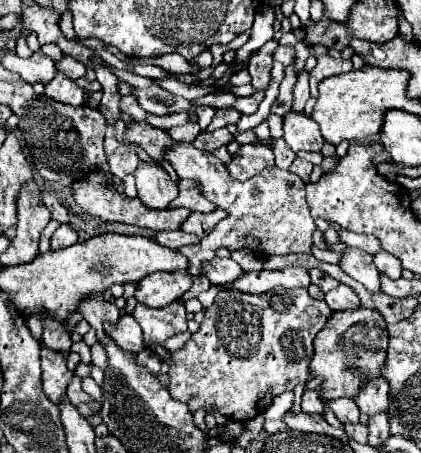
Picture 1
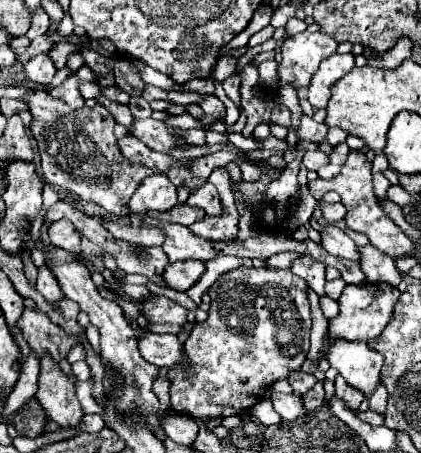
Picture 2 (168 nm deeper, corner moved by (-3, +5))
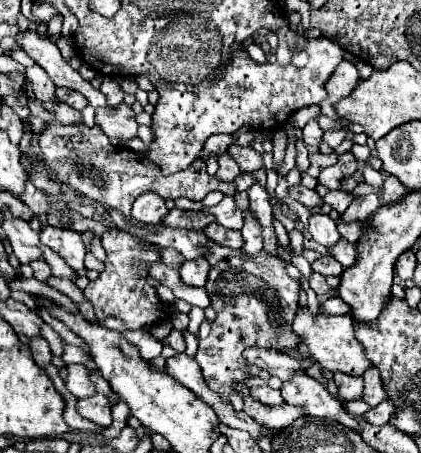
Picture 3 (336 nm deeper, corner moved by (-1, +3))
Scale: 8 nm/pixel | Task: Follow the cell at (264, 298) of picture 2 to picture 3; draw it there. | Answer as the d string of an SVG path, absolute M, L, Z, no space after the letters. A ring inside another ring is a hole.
M214 242L206 244L204 258L210 262L210 278L206 282L212 308L216 310L216 320L212 322L212 332L208 338L200 340L196 362L202 368L206 384L220 394L222 400L234 392L232 382L244 380L246 374L268 378L266 370L246 364L242 350L246 346L262 346L272 350L292 348L298 344L292 336L292 316L296 316L300 284L288 276L286 264L280 256L262 250L258 256L244 256L240 250L220 246Z

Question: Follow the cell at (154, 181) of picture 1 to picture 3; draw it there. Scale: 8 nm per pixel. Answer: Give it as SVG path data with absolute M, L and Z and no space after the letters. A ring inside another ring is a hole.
M146 192L136 198L132 208L132 218L142 224L162 224L162 218L168 214L168 208L160 196Z

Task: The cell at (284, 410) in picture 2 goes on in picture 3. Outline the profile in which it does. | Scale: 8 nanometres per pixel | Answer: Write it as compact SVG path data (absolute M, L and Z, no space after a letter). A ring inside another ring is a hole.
M258 386L258 388L250 388L250 396L254 400L260 400L262 404L270 404L270 406L278 406L284 404L280 390L272 390L270 386Z

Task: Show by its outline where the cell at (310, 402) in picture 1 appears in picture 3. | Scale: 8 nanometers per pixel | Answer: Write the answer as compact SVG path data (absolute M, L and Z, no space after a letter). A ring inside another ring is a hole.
M250 346L250 348L246 348L242 352L242 356L250 364L254 364L254 366L266 370L266 372L270 372L272 376L278 376L280 380L286 380L288 376L292 376L292 372L300 370L300 362L298 360L294 360L294 358L290 358L286 354L280 354L276 350L266 350L266 348Z

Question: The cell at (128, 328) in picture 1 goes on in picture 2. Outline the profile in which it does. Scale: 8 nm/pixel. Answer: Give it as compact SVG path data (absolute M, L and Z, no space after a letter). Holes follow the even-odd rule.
M140 330L138 336L138 344L140 344L140 352L144 354L144 358L150 364L156 366L172 366L176 362L180 362L184 358L184 348L178 342L178 338L174 334L152 334L152 332L144 332Z

